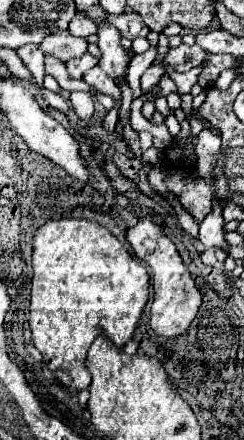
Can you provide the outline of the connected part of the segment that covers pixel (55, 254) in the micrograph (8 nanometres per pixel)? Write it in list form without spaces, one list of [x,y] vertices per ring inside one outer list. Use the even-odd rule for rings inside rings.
[[[77,218],[51,220],[37,230],[33,244],[35,274],[29,306],[33,344],[43,354],[43,362],[55,378],[79,392],[91,384],[85,356],[93,340],[105,334],[117,348],[123,348],[131,340],[149,298],[149,274],[97,222]]]

